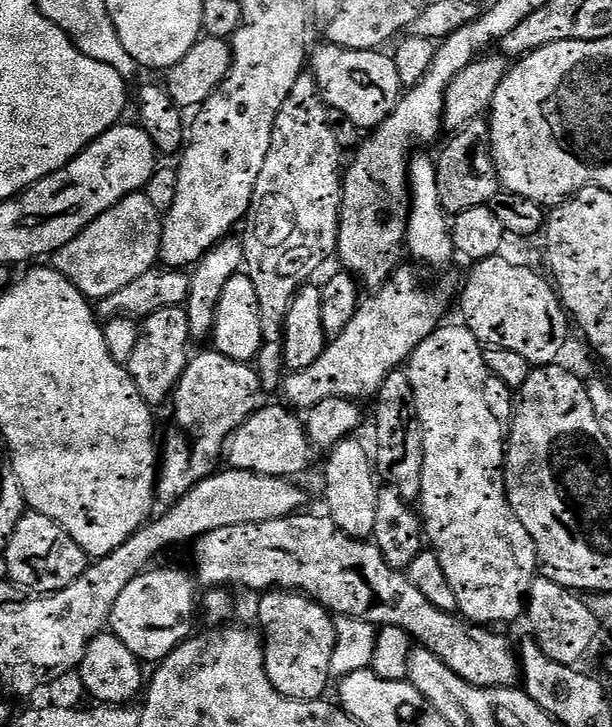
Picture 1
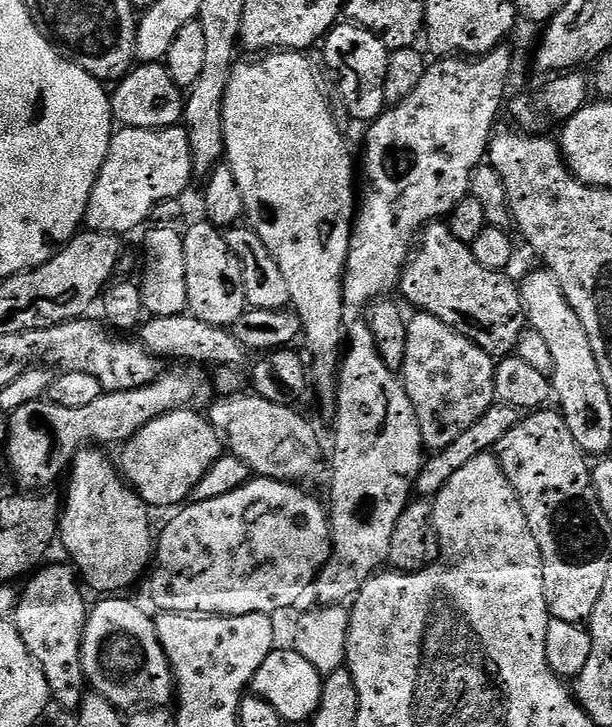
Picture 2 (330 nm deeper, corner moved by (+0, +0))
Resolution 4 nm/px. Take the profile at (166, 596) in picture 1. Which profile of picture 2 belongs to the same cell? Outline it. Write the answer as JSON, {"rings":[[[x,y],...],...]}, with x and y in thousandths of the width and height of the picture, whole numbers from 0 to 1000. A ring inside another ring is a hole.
{"rings":[[[413,657],[389,674],[382,674],[376,680],[363,680],[363,685],[343,685],[337,691],[314,691],[296,697],[286,706],[289,710],[270,724],[268,733],[263,737],[260,733],[258,752],[252,759],[252,780],[247,783],[245,794],[248,792],[248,825],[261,835],[260,840],[330,847],[394,847],[423,842],[453,845],[451,842],[464,842],[469,836],[480,835],[502,814],[505,818],[507,810],[515,805],[516,794],[523,791],[536,765],[542,761],[542,724],[539,704],[531,689],[528,693],[520,684],[508,682],[507,678],[497,675],[503,674],[489,666],[474,666],[462,660]]]}

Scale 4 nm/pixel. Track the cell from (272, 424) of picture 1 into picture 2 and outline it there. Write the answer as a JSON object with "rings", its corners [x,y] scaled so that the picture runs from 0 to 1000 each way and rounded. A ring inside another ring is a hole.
{"rings":[[[312,560],[294,561],[289,567],[273,567],[252,575],[206,607],[196,633],[193,627],[193,644],[203,659],[222,673],[235,692],[250,700],[286,700],[299,695],[312,684],[317,669],[330,663],[330,652],[337,652],[337,646],[343,646],[343,641],[350,641],[350,635],[363,626],[363,601],[353,587],[342,580],[338,571],[327,568],[325,572],[314,565],[320,564]]]}

